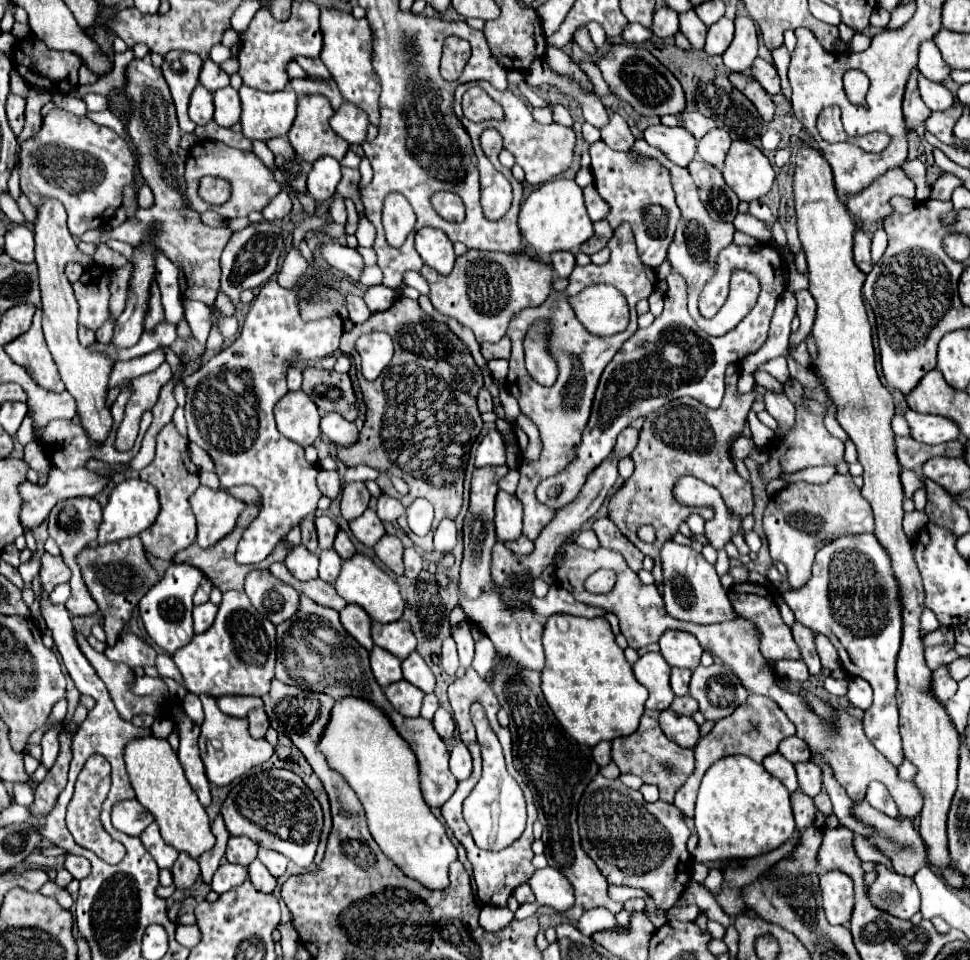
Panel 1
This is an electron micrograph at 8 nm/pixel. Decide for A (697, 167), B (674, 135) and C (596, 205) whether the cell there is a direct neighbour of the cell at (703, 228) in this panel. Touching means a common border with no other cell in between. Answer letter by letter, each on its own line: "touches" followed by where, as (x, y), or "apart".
A: touches (701, 200)
B: touches (662, 154)
C: apart

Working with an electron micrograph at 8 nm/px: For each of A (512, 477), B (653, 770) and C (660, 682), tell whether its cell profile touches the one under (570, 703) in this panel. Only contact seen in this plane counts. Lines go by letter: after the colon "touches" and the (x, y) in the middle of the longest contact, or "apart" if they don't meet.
A: apart
B: touches (630, 733)
C: touches (639, 682)

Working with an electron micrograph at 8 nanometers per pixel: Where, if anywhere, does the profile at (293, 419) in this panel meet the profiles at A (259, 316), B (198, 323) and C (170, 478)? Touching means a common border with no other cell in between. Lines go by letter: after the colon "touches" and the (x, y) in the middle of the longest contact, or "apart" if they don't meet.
A: touches (277, 426)
B: apart
C: apart

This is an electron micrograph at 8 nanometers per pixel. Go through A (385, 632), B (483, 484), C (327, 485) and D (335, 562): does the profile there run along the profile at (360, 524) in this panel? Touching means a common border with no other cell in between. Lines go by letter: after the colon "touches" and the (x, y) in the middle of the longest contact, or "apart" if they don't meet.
A: apart
B: apart
C: apart
D: apart

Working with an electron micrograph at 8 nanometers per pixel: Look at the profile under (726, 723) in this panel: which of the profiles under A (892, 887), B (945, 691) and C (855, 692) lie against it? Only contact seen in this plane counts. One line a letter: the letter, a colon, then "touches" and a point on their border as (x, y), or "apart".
A: apart
B: apart
C: apart

